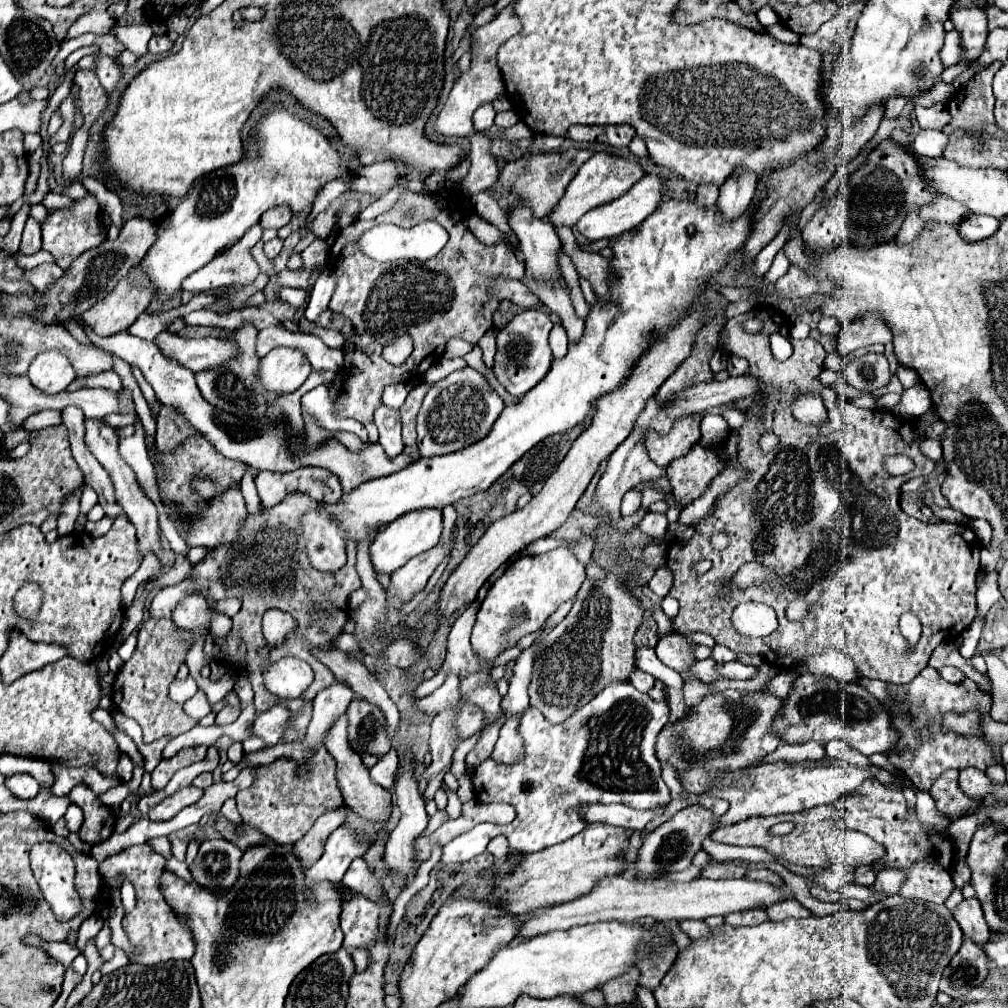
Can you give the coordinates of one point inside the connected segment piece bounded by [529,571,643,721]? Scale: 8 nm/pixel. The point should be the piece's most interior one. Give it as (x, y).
(594, 644)

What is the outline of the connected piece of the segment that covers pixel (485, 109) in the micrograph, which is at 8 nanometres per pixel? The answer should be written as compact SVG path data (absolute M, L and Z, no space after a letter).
M485 103L485 105L481 105L481 107L475 111L475 115L473 115L473 125L475 125L477 131L485 131L485 129L489 129L489 127L493 125L493 119L495 119L495 109L493 109L491 103Z

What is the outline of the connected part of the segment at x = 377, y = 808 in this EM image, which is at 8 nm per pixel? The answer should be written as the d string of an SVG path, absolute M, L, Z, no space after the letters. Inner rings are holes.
M341 715L333 725L331 729L327 731L327 737L325 737L325 747L327 751L333 755L333 759L337 761L337 781L339 781L339 787L341 787L341 793L345 797L345 805L351 807L359 817L371 821L371 823L377 823L377 821L387 821L391 817L391 805L393 805L393 799L391 799L391 791L379 787L377 783L371 781L369 777L369 769L363 765L361 761L361 755L349 745L349 739L347 739L347 717Z

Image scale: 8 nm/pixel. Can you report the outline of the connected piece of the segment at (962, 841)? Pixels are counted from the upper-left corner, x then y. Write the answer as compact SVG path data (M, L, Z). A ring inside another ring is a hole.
M977 813L977 815L971 815L971 817L961 817L961 819L955 819L951 825L949 825L949 835L951 835L951 841L953 841L953 849L955 849L955 855L957 857L965 857L967 855L967 849L969 849L969 841L973 837L973 831L975 827L979 825L985 825L987 821L991 821L987 817L987 813Z

